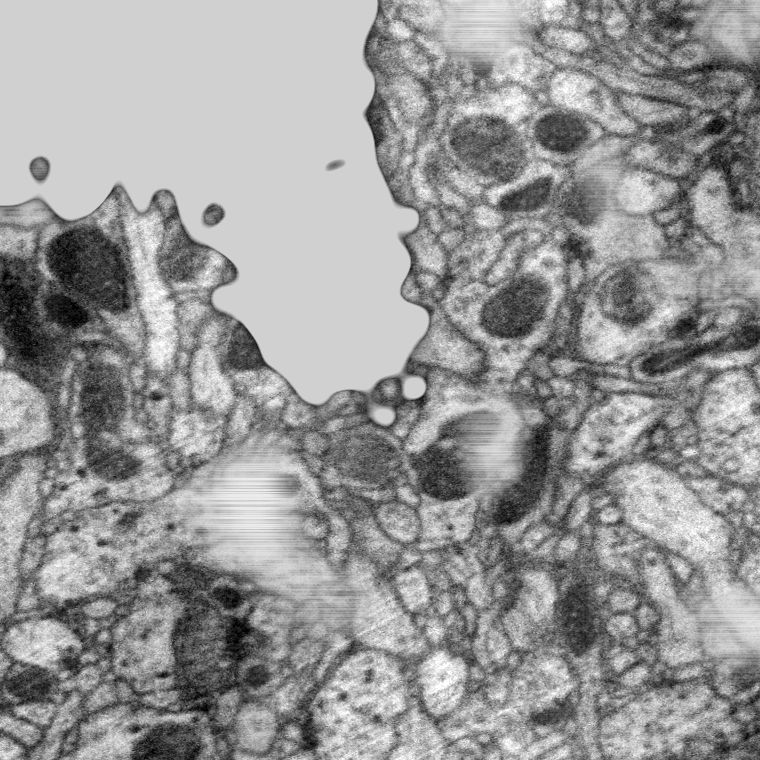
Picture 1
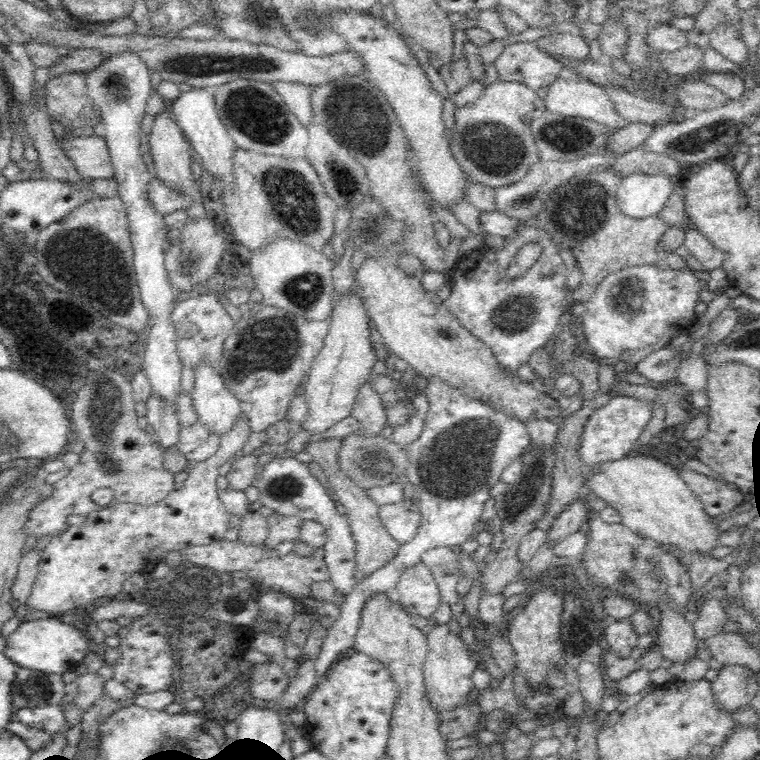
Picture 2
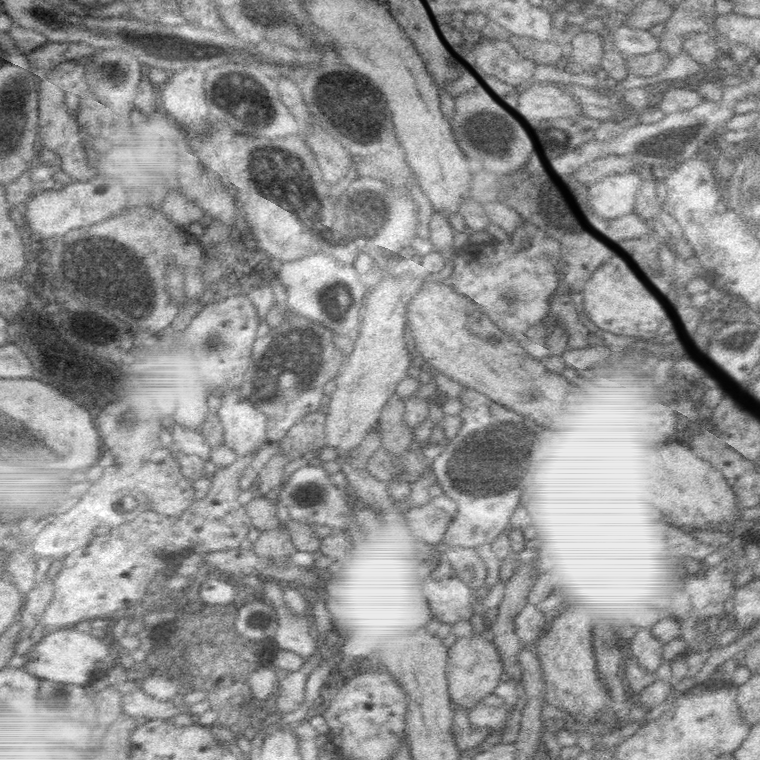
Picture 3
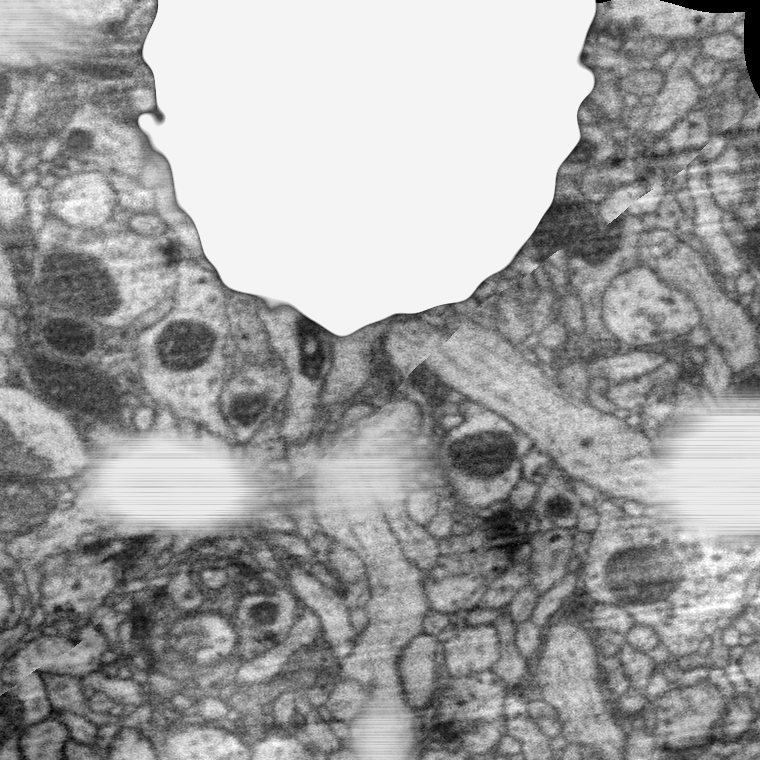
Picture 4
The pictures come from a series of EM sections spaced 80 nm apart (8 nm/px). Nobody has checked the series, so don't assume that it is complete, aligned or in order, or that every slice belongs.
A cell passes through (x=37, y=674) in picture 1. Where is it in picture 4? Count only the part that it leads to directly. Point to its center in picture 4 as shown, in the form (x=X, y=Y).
(x=65, y=692)

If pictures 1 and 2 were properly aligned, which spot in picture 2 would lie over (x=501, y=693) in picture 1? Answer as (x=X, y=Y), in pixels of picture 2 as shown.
(x=501, y=693)

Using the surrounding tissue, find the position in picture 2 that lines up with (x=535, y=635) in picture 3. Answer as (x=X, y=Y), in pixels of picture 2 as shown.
(x=512, y=631)

